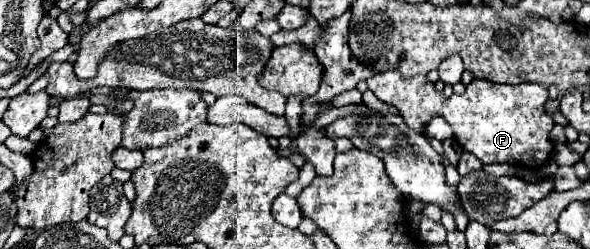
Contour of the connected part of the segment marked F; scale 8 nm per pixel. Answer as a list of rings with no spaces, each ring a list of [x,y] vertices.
[[[390,70],[368,78],[368,88],[378,100],[398,108],[406,126],[420,134],[426,130],[432,118],[442,116],[454,130],[454,142],[472,152],[482,164],[508,162],[526,168],[540,168],[552,156],[554,144],[550,140],[550,130],[554,128],[554,120],[544,110],[548,100],[548,90],[544,86],[494,84],[474,78],[466,86],[464,94],[452,94],[446,98],[426,76],[406,78],[400,72]]]

